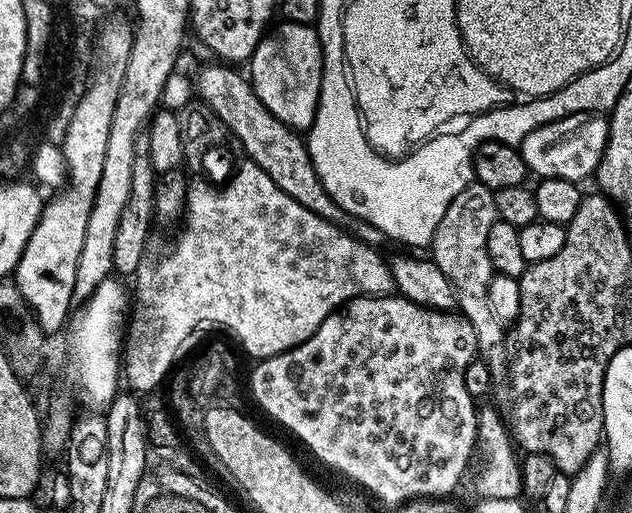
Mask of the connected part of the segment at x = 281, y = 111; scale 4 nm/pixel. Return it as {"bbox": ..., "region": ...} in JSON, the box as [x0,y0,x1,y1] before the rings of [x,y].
{"bbox":[248,21,322,133],"region":[[[282,21],[279,24],[278,28],[275,26],[273,29],[267,30],[256,45],[256,49],[250,54],[248,78],[254,87],[256,97],[260,97],[260,101],[264,101],[268,111],[280,121],[284,121],[284,125],[302,133],[314,123],[318,108],[320,85],[322,84],[322,38],[318,36],[317,30],[309,23]]]}

